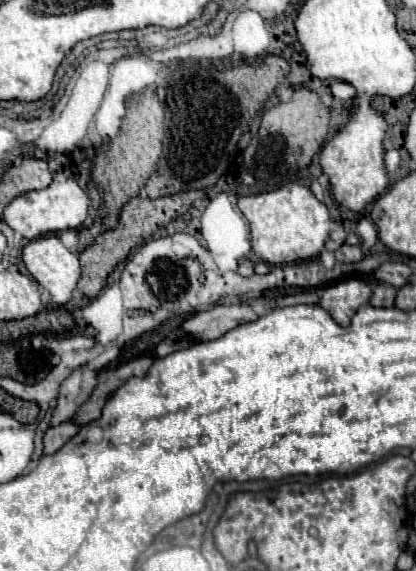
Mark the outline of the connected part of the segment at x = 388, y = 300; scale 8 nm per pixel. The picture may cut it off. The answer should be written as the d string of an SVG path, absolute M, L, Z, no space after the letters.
M376 285L370 305L372 307L394 307L394 297L396 297L396 289L392 285Z

